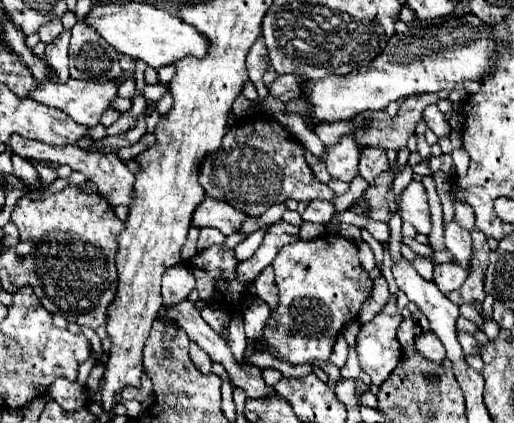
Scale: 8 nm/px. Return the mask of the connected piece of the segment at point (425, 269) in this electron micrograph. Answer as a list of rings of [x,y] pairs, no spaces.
[[[419,257],[419,259],[413,263],[413,267],[417,269],[417,273],[419,273],[425,281],[433,281],[433,263],[431,263],[431,261]]]

